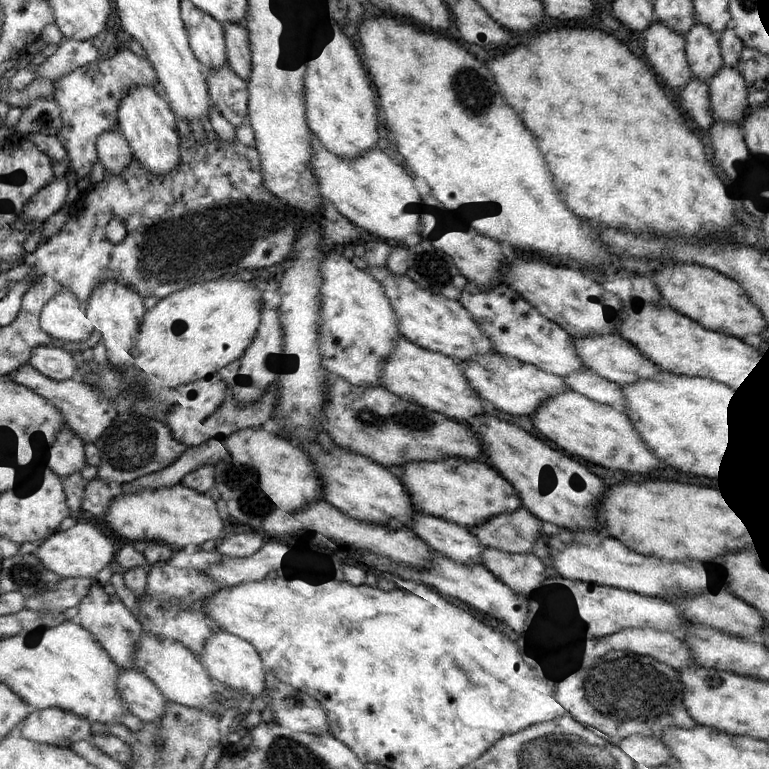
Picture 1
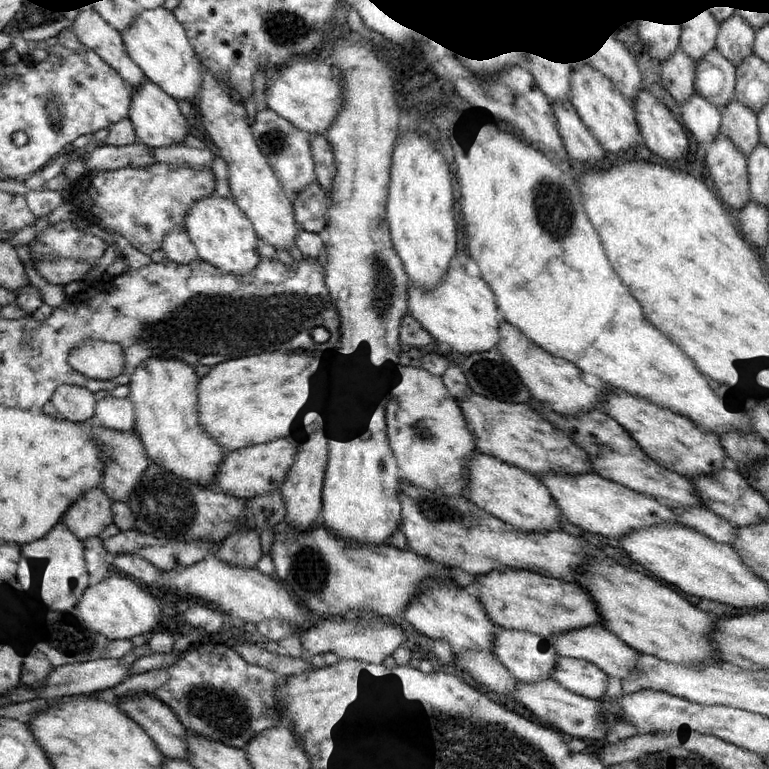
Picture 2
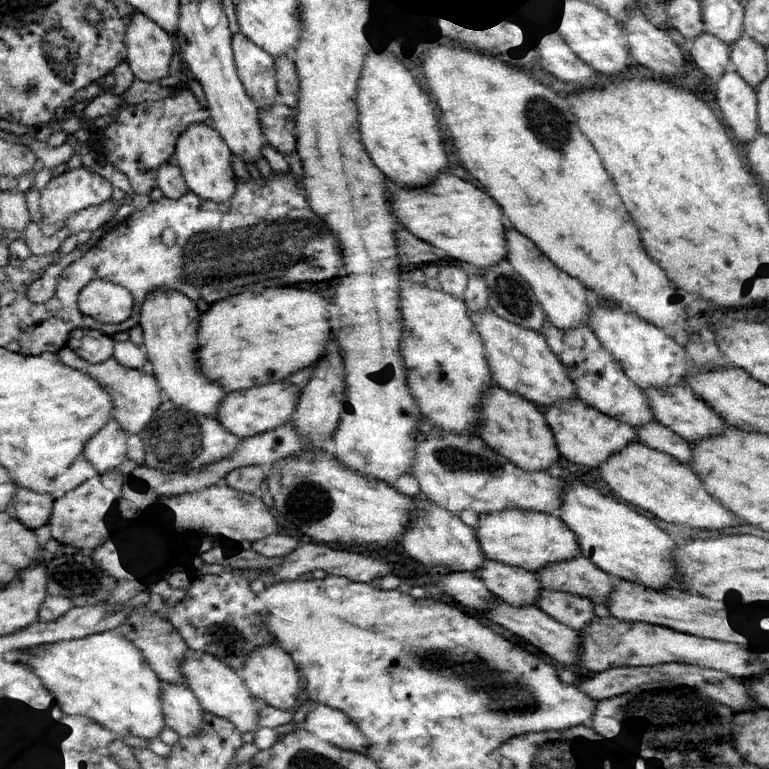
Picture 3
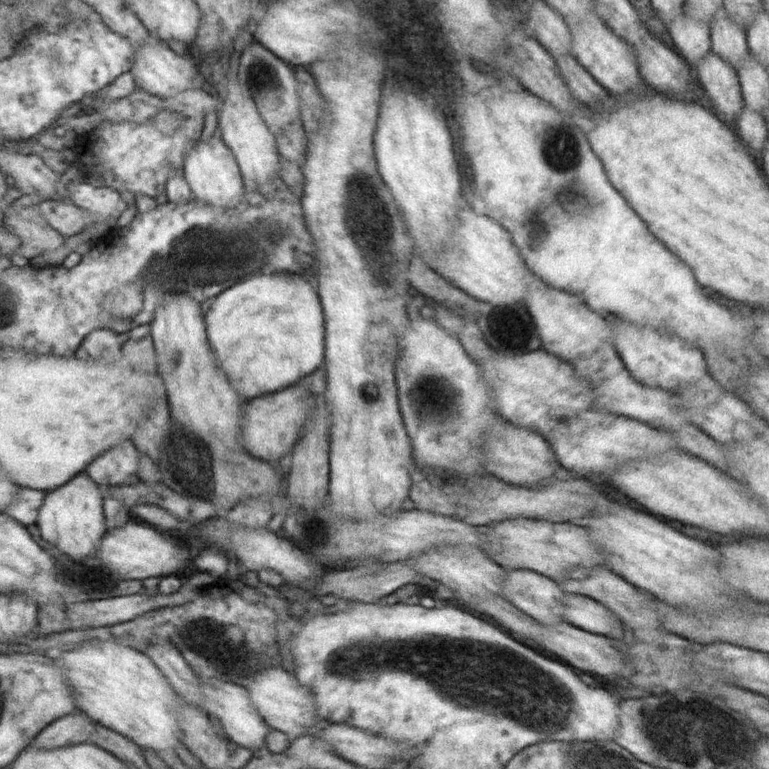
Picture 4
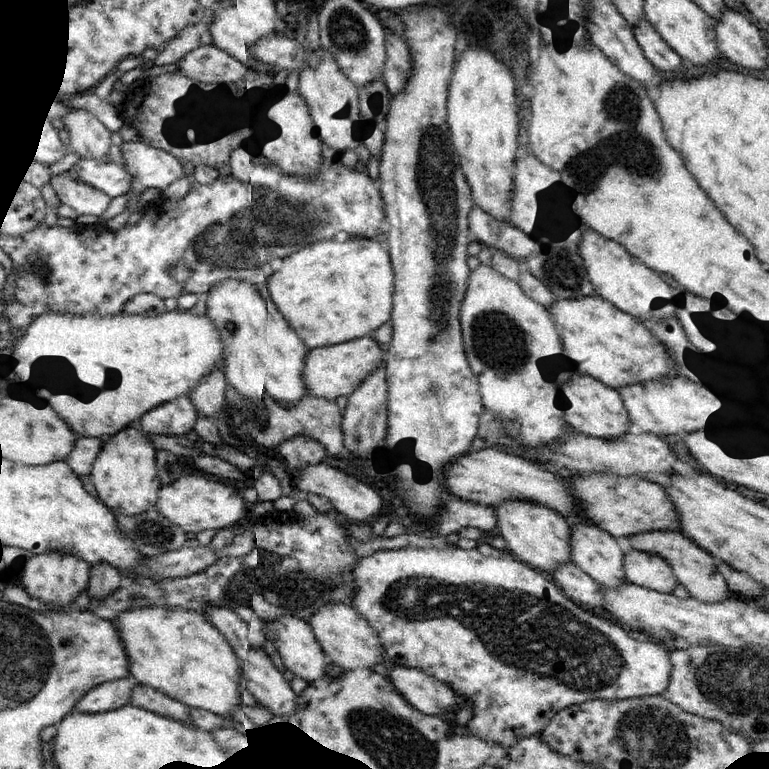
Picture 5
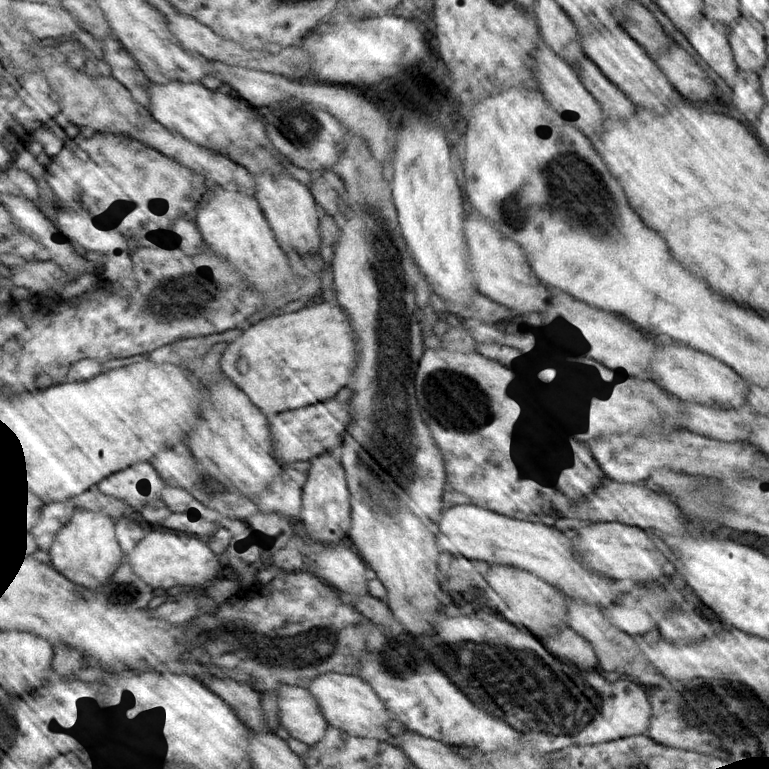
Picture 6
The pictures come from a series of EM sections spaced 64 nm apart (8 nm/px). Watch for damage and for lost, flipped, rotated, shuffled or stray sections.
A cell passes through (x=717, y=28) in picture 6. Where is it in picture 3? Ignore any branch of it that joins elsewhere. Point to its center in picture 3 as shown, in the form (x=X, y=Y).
(x=738, y=102)

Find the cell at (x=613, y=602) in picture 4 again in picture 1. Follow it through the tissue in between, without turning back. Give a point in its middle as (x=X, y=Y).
(x=516, y=533)

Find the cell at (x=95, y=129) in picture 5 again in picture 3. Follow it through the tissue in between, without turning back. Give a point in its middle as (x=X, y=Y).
(x=5, y=160)

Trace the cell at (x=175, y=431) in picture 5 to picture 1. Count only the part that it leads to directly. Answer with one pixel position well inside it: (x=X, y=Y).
(x=65, y=455)

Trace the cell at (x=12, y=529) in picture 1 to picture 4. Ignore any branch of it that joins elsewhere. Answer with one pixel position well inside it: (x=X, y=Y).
(x=71, y=519)

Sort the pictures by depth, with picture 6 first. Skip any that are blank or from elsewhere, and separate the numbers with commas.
6, 5, 4, 2, 3, 1

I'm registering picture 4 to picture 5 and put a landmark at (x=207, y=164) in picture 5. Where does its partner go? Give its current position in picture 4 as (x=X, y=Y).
(x=147, y=197)

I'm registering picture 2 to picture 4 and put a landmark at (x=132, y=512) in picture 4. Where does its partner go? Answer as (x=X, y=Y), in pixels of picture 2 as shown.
(x=114, y=564)

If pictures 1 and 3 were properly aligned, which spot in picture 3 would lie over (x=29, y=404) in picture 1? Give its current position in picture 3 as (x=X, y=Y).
(x=67, y=387)

